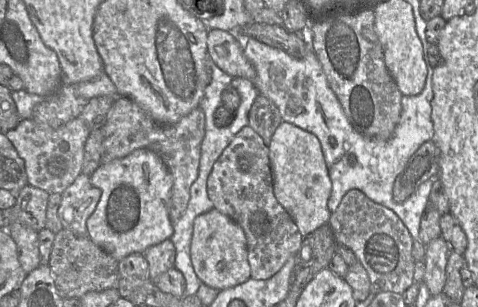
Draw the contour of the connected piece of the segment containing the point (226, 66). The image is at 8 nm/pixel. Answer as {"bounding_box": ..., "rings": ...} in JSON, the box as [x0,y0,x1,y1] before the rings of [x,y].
{"bounding_box":[207,29,256,83],"rings":[[[211,29],[207,50],[213,62],[231,77],[243,77],[254,83],[256,70],[244,54],[243,42],[235,33]]]}

